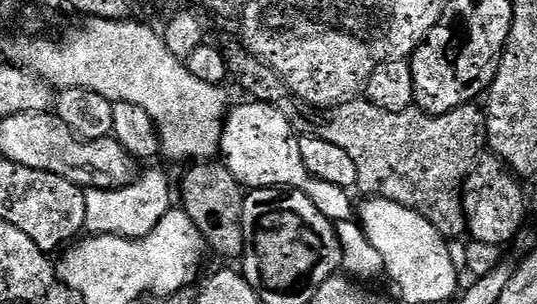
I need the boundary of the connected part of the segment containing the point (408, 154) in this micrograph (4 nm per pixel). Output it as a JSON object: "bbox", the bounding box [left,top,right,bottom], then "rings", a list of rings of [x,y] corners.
{"bbox":[276,93,488,239],"rings":[[[276,93],[276,108],[282,111],[282,115],[286,115],[297,134],[334,143],[334,147],[340,147],[342,151],[346,151],[346,155],[350,155],[350,159],[354,159],[357,190],[361,189],[368,197],[381,197],[412,209],[425,217],[445,239],[465,236],[466,233],[462,186],[464,178],[485,152],[488,140],[488,118],[485,110],[478,106],[479,104],[469,103],[449,113],[435,115],[416,107],[395,113],[382,111],[382,107],[374,107],[367,99],[353,99],[317,111],[307,103],[299,105],[291,96],[280,100],[280,93]]]}

